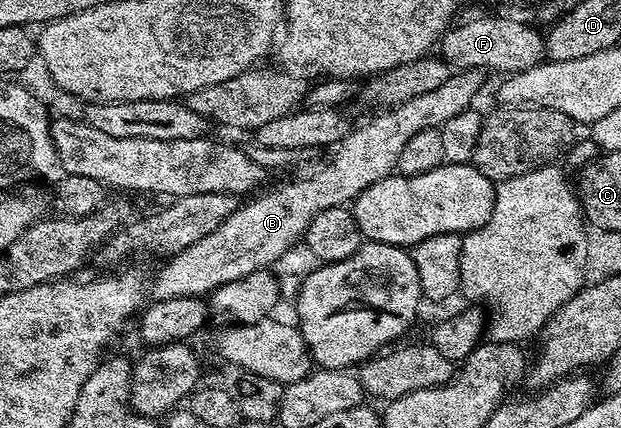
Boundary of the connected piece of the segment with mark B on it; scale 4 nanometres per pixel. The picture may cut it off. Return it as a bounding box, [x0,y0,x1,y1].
[150,70,485,302]

